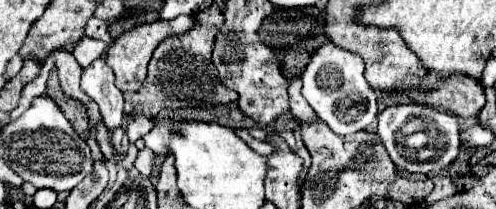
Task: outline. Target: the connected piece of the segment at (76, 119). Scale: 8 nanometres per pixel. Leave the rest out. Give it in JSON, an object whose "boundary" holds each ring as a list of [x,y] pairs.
{"boundary":[[[54,69],[50,71],[50,79],[48,79],[48,97],[62,109],[64,117],[70,121],[70,125],[76,129],[76,133],[82,139],[88,139],[90,137],[90,119],[86,115],[86,107],[82,103],[78,103],[76,99],[70,99],[68,95],[60,93],[58,75]]]}

